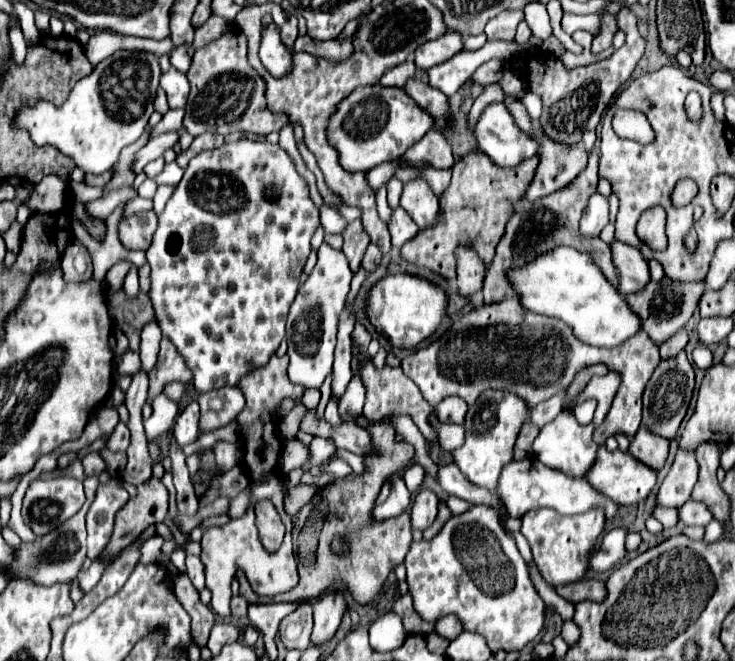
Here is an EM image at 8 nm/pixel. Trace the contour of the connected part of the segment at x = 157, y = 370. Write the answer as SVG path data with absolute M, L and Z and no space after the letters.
M163 336L157 364L149 372L149 398L153 400L157 394L163 392L163 386L173 380L179 380L183 384L191 382L191 370L187 368L187 364L183 364L183 356L179 356L175 344L171 344L167 336Z

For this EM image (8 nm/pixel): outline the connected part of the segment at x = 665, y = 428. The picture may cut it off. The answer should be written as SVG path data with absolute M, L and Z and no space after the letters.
M679 352L679 356L671 360L661 360L661 364L653 372L643 392L643 422L641 424L649 432L655 432L659 436L667 436L667 440L673 440L689 408L693 386L695 386L695 370L693 370L693 364L687 360L685 352Z

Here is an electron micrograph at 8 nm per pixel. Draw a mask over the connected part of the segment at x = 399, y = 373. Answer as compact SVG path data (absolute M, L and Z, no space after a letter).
M353 356L351 370L353 370L353 376L361 378L361 382L363 382L365 390L367 390L367 398L365 398L365 406L363 406L363 416L369 422L377 422L377 418L383 418L387 414L409 414L426 441L437 441L435 431L429 423L429 417L431 412L434 412L434 408L431 408L423 400L417 384L411 378L407 378L401 368L393 368L393 366L385 364L379 370L379 368L375 368L375 364L373 364L373 360L369 356Z

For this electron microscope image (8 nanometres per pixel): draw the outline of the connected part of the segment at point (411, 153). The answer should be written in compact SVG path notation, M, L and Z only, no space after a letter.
M429 130L423 136L423 140L419 140L413 148L407 150L403 158L407 158L411 164L429 162L433 168L449 168L453 156L451 156L449 140L441 132Z

